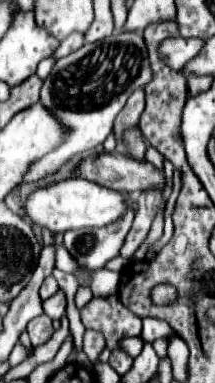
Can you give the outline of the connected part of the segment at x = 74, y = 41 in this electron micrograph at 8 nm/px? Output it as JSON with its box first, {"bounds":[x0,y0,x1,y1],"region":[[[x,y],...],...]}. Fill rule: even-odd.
{"bounds":[51,33,83,59],"region":[[[71,33],[71,35],[59,45],[59,49],[57,49],[51,57],[53,57],[53,59],[61,59],[61,57],[77,51],[81,45],[83,45],[83,33]]]}

